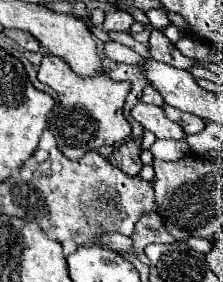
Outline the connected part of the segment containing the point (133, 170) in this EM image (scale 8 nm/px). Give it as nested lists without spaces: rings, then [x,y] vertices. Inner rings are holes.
[[[128,140],[124,142],[118,150],[112,152],[110,156],[110,164],[118,166],[122,172],[126,172],[128,176],[136,176],[142,168],[142,160],[140,160],[140,152],[142,152],[142,140]]]

